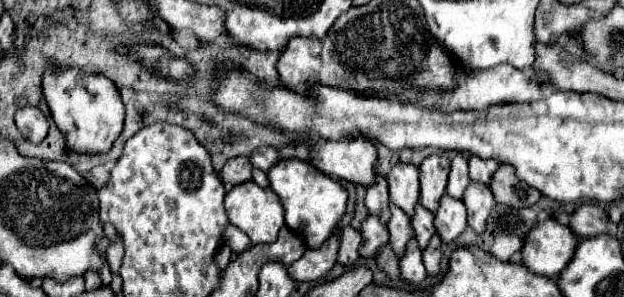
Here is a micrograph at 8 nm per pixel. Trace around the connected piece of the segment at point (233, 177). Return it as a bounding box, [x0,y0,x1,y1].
[220,156,252,186]

